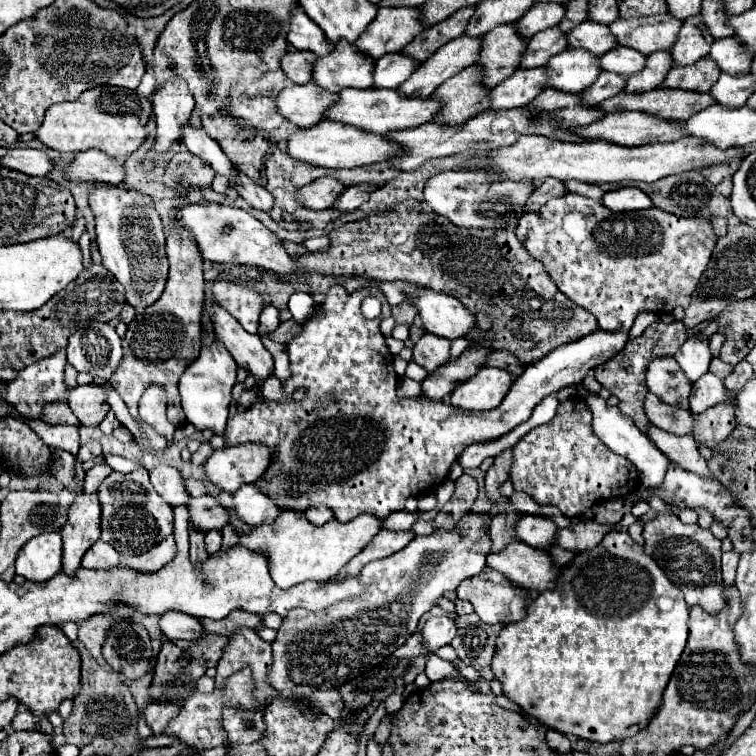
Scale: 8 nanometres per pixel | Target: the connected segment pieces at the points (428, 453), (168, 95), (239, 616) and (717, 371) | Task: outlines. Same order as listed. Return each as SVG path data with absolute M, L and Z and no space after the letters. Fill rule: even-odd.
M341 284L331 286L325 302L321 304L325 316L309 318L303 324L303 332L287 344L291 358L291 378L283 382L283 388L287 396L291 396L297 388L305 388L307 394L303 400L289 404L261 402L251 406L247 412L239 412L227 422L227 446L263 442L273 450L271 466L267 474L257 482L257 486L285 510L305 512L309 504L323 502L333 510L339 522L349 522L359 514L375 514L379 518L387 518L389 514L403 510L409 496L421 496L427 490L431 492L435 484L439 486L447 478L449 466L469 444L495 440L515 426L527 422L535 406L545 396L555 394L565 386L581 384L589 370L605 364L609 358L621 352L629 340L629 332L609 334L607 330L597 330L573 344L559 346L557 350L541 358L541 362L527 366L527 370L511 386L501 406L489 412L461 410L447 402L433 402L421 396L399 400L399 378L393 370L393 354L385 346L385 338L379 330L379 322L381 318L387 318L391 314L391 306L383 300L379 318L367 320L361 314L361 302L369 294L381 296L381 292L375 288L363 288L349 294ZM333 396L337 398L337 402L327 402L327 398Z
M169 80L159 90L153 92L153 114L157 122L157 142L145 160L145 170L153 168L153 156L167 152L173 142L181 138L183 124L193 112L193 96L181 80Z
M233 610L223 620L201 618L201 622L203 622L205 632L223 634L223 636L233 634L233 630L239 630L239 628L251 628L251 630L261 630L263 628L263 618L257 616L257 614L249 614L245 610Z
M713 358L711 360L711 366L709 366L709 372L713 372L719 378L725 378L725 376L729 376L733 372L733 366L721 362L721 358Z

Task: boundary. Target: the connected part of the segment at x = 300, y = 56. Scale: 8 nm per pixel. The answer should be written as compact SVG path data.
M289 50L281 60L281 68L287 74L287 78L293 80L295 84L307 84L313 80L309 74L309 70L313 68L313 62L317 62L317 56L313 52Z

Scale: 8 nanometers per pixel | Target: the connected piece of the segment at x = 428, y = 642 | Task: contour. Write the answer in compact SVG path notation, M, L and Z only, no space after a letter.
M439 616L439 618L429 618L427 624L423 626L423 638L425 638L425 648L435 652L441 646L449 644L457 634L455 620L449 616Z

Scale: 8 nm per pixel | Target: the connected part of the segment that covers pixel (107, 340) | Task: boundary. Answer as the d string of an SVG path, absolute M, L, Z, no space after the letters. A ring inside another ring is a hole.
M93 322L93 326L77 330L67 344L67 362L77 372L91 374L95 382L109 380L121 358L121 338L109 324Z

